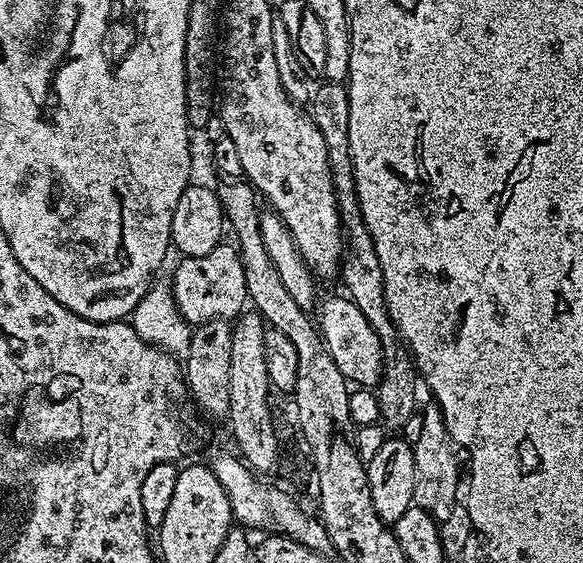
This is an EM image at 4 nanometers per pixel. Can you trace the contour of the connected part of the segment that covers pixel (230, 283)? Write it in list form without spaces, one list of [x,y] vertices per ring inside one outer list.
[[[228,244],[217,245],[215,251],[207,251],[207,255],[181,257],[178,260],[177,270],[171,278],[173,298],[179,311],[189,320],[190,326],[233,319],[246,308],[247,283],[243,275],[243,263],[236,248]]]

